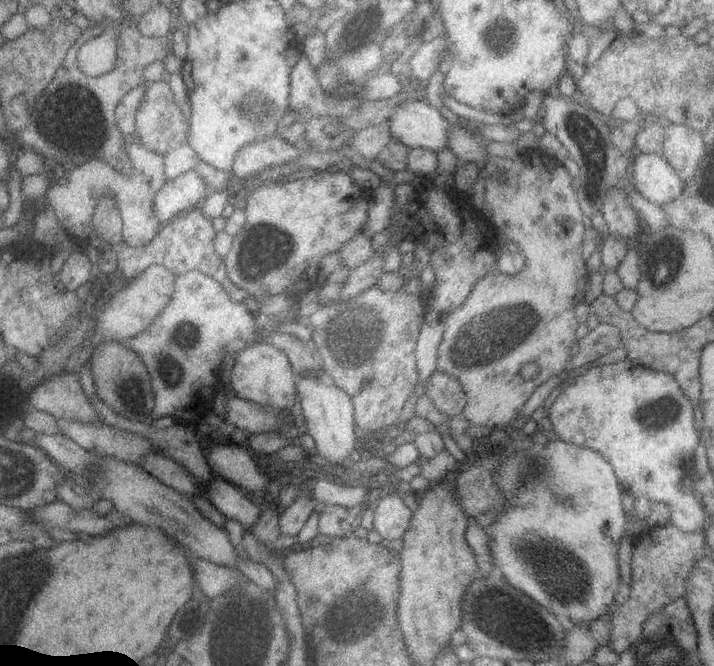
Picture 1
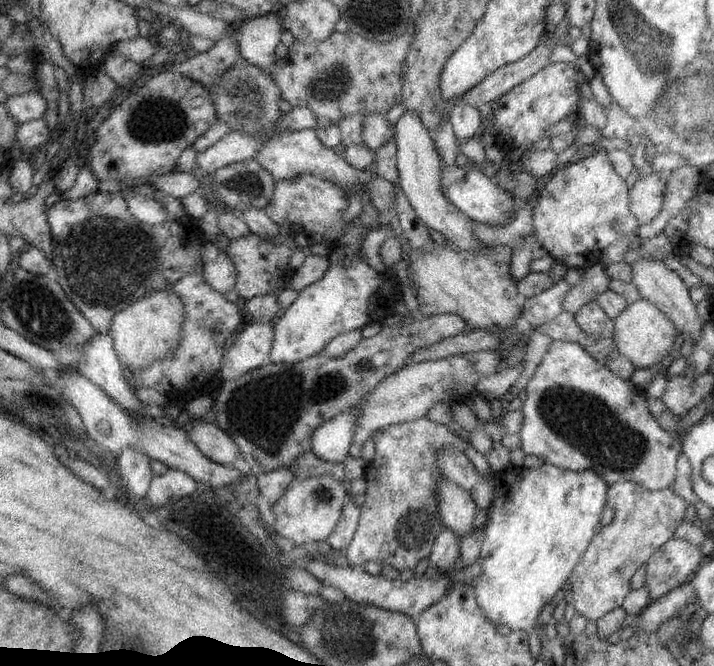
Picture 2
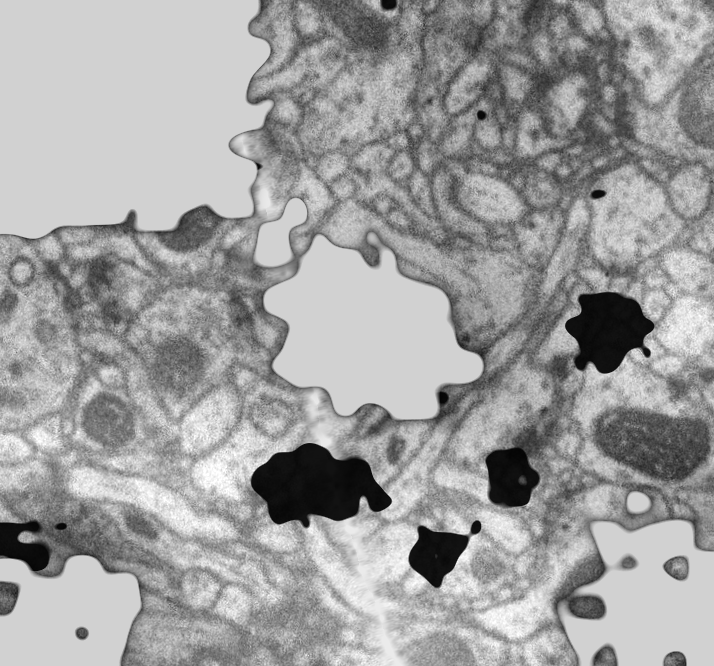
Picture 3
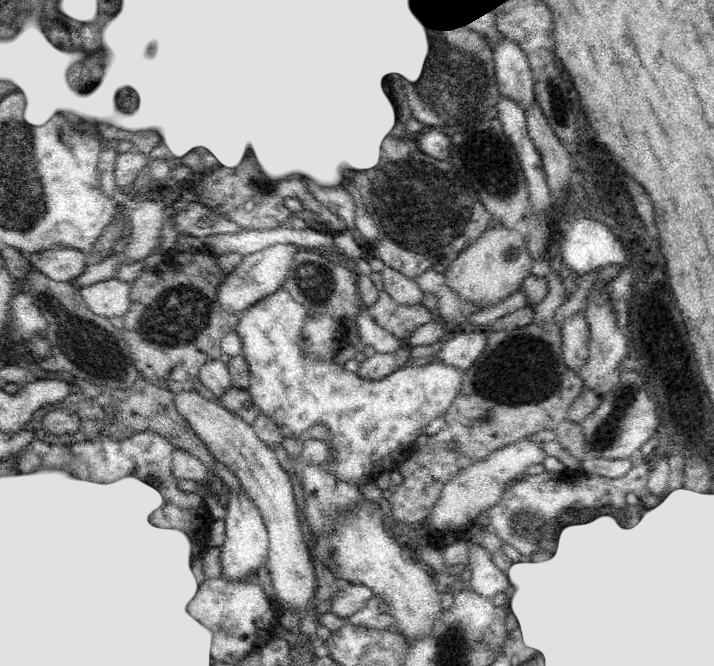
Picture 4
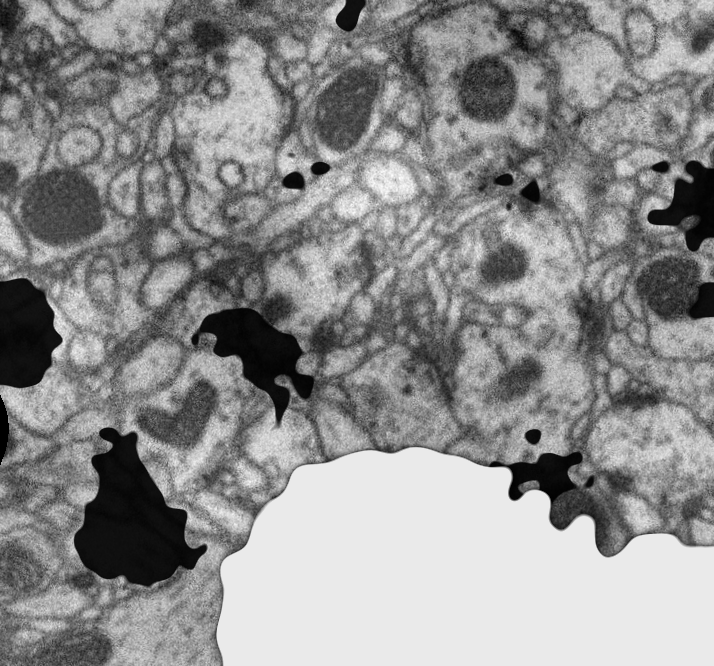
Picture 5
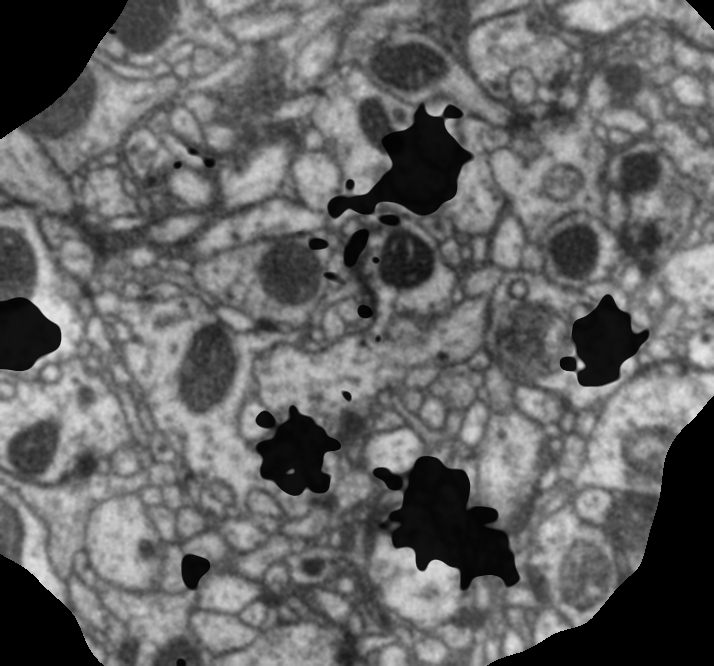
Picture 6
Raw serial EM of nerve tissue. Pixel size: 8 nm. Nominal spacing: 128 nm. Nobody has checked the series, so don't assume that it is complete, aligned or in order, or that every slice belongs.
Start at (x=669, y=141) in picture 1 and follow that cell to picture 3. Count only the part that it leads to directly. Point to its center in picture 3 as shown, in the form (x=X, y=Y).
(x=689, y=189)

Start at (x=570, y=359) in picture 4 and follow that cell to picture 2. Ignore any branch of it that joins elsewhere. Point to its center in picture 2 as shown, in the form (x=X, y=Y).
(x=210, y=440)

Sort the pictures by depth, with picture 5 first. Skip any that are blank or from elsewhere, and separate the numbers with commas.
5, 1, 6, 3, 2, 4

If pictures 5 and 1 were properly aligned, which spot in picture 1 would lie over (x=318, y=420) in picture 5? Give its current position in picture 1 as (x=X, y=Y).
(x=296, y=357)

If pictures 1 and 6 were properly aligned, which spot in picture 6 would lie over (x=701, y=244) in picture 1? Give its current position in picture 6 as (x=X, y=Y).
(x=149, y=598)

